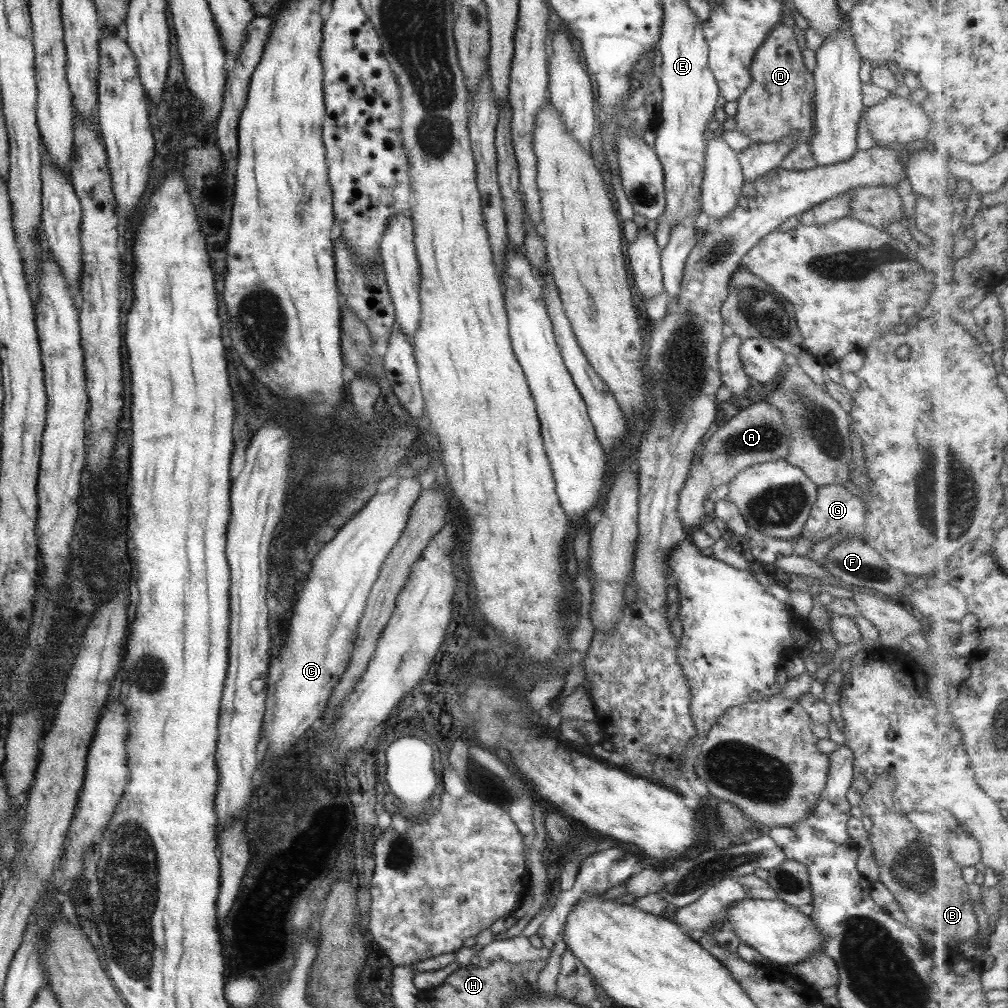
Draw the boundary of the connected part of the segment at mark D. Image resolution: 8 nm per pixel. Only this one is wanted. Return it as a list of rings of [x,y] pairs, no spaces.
[[[777,22],[755,50],[749,64],[751,81],[737,98],[735,131],[747,136],[751,143],[767,145],[776,140],[792,138],[793,148],[805,143],[811,130],[811,98],[814,98],[812,74],[805,69],[801,53],[790,26]]]

